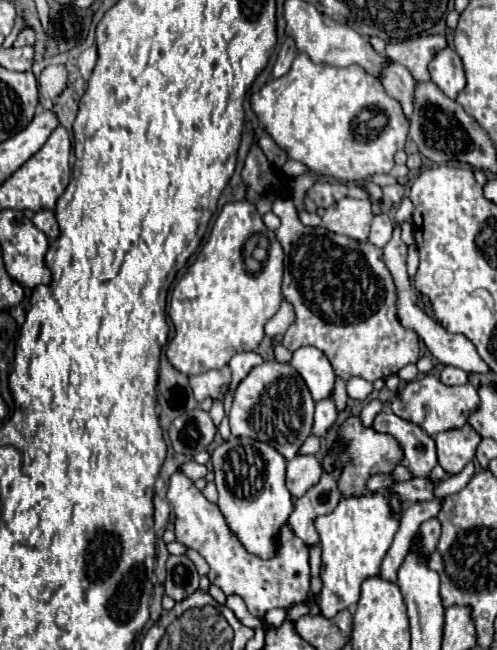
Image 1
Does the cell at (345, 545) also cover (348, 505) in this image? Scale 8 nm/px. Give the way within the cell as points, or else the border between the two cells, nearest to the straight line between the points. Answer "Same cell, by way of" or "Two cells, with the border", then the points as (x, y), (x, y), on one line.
Same cell, by way of (361, 532)

